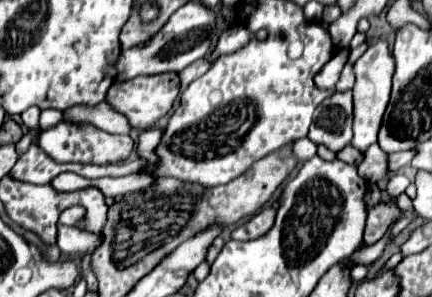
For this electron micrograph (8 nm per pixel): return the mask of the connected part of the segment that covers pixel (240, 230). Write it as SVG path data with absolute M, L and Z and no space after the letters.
M274 207L262 209L262 211L260 211L258 215L254 215L250 221L238 225L238 227L232 231L232 239L250 241L250 239L262 237L264 233L268 233L268 229L272 229L274 217L276 217L276 209L274 209Z

